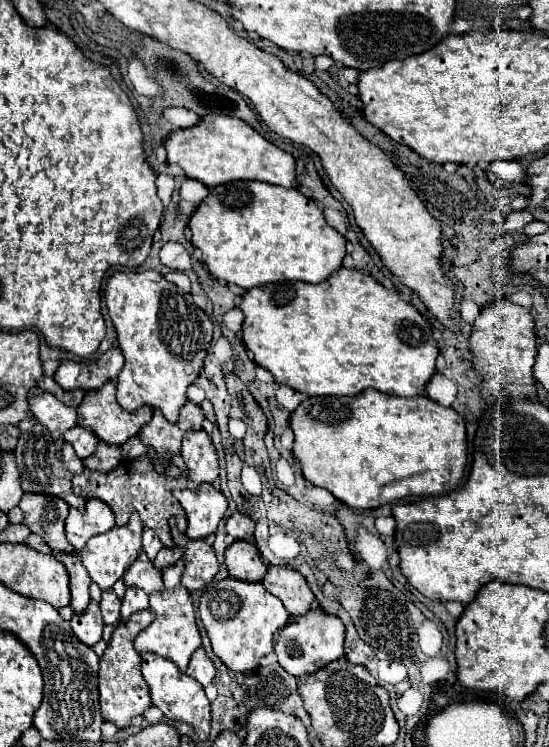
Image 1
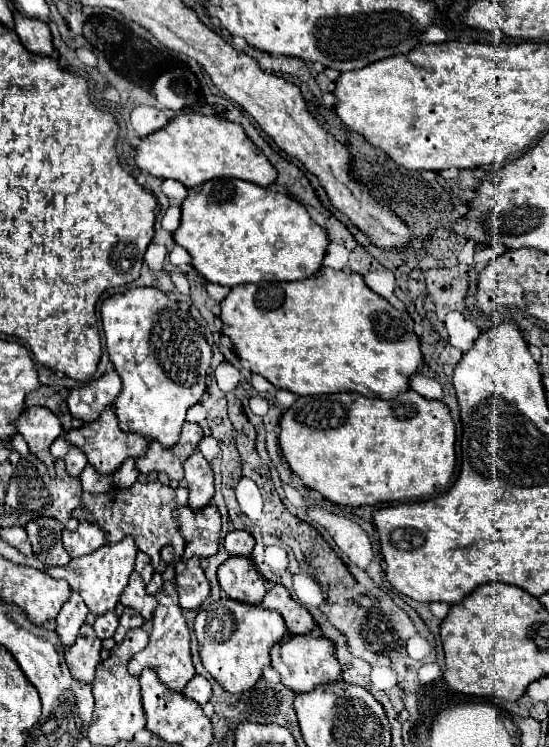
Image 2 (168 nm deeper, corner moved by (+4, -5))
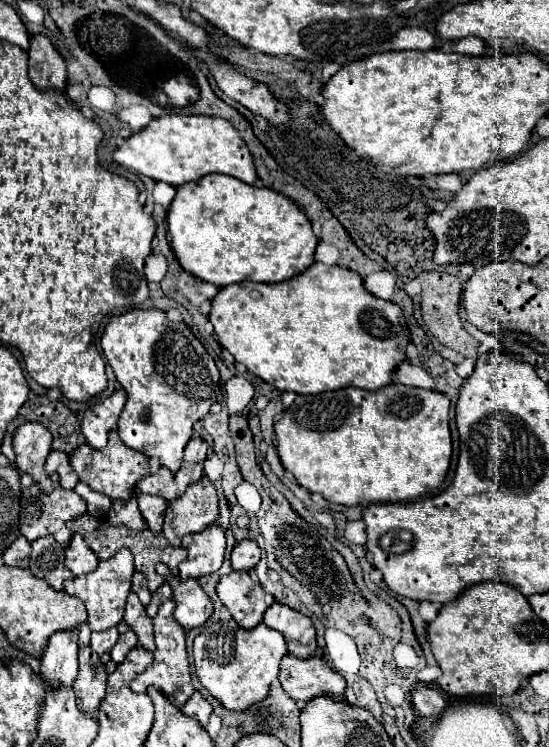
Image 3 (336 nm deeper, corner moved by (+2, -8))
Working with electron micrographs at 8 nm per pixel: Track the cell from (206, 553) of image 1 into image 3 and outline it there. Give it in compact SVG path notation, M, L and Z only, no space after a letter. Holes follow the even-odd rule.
M156 565L156 569L160 571L160 575L168 577L166 583L172 587L174 593L174 601L176 601L176 611L174 611L174 619L184 627L184 629L194 629L194 627L202 627L208 617L212 615L212 601L210 597L204 593L204 589L200 587L200 583L196 583L194 579L188 581L180 581L176 577L170 575L170 571L164 565Z

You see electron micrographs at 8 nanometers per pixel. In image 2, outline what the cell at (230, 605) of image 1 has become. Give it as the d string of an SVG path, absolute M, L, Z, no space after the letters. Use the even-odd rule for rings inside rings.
M226 596L220 600L208 600L198 610L194 632L204 668L218 680L220 686L236 694L256 684L256 680L262 676L262 668L270 664L270 646L282 640L288 630L278 610L268 610L260 604L242 604L240 600Z

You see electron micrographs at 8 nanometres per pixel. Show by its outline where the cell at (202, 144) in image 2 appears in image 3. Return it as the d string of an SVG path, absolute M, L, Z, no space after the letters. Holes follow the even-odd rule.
M176 113L154 117L150 125L124 139L124 143L120 143L112 153L112 159L122 167L134 169L136 173L142 173L154 181L164 181L174 187L192 179L200 179L208 173L222 173L244 179L244 183L248 185L256 183L256 171L246 143L238 135L238 131L220 117L184 117Z

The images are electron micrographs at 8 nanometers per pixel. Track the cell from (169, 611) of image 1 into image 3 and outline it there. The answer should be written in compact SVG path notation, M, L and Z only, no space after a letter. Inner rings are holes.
M172 599L164 601L158 609L158 615L154 617L154 641L156 641L156 651L154 651L154 663L152 667L148 667L148 671L144 671L142 675L138 675L132 683L130 689L134 693L146 693L146 689L152 685L156 687L164 697L170 699L172 705L182 707L190 695L194 693L192 687L192 675L190 675L190 663L188 663L188 653L186 653L186 639L184 639L184 629L176 623L176 619L172 617L174 613L174 605Z

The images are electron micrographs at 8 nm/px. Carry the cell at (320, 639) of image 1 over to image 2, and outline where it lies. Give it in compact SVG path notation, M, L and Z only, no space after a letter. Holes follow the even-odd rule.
M312 634L286 636L270 648L270 658L272 666L282 676L282 684L286 688L292 688L294 692L310 692L318 684L328 684L340 678L340 662L336 658L336 646L326 636L312 636Z

